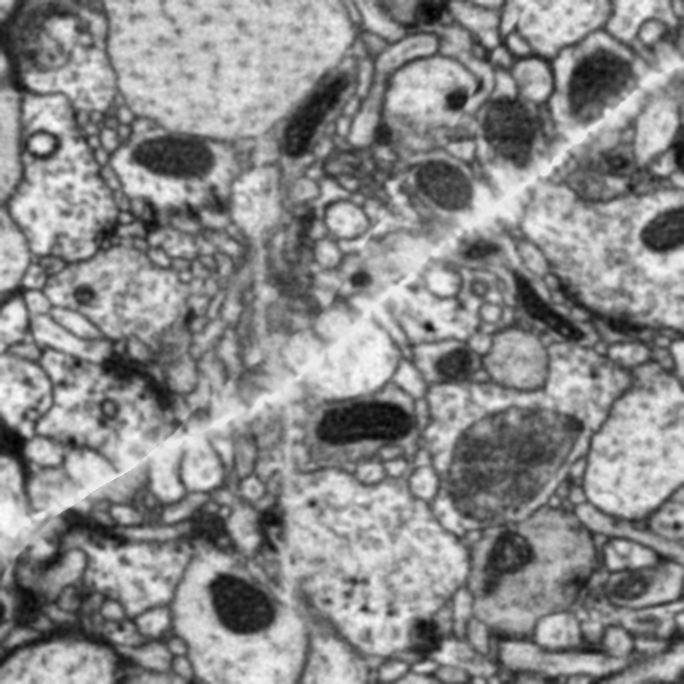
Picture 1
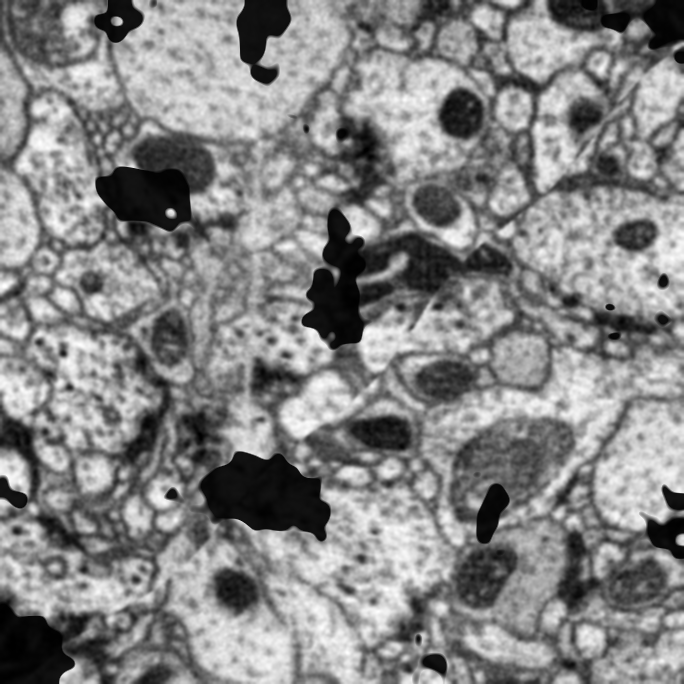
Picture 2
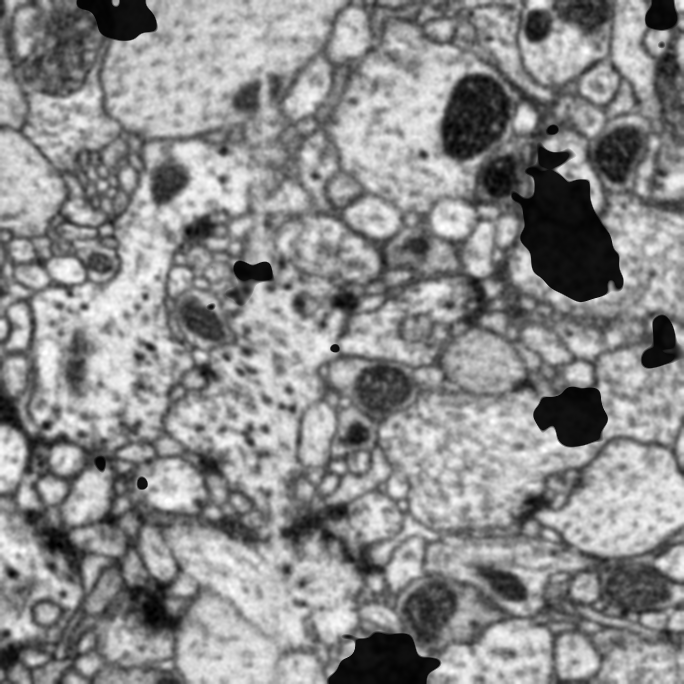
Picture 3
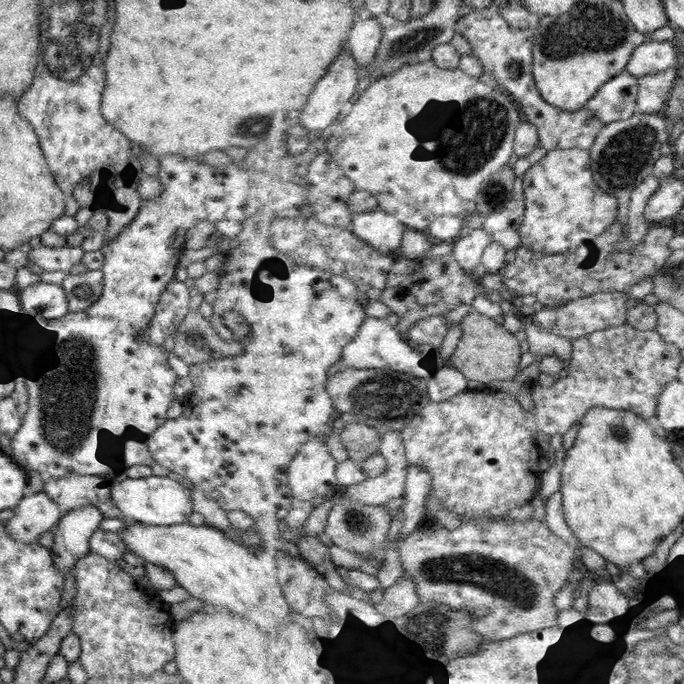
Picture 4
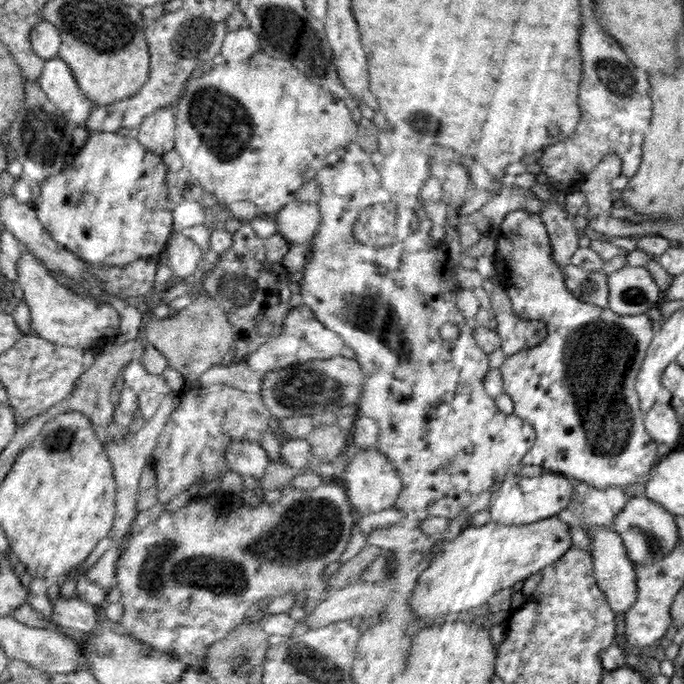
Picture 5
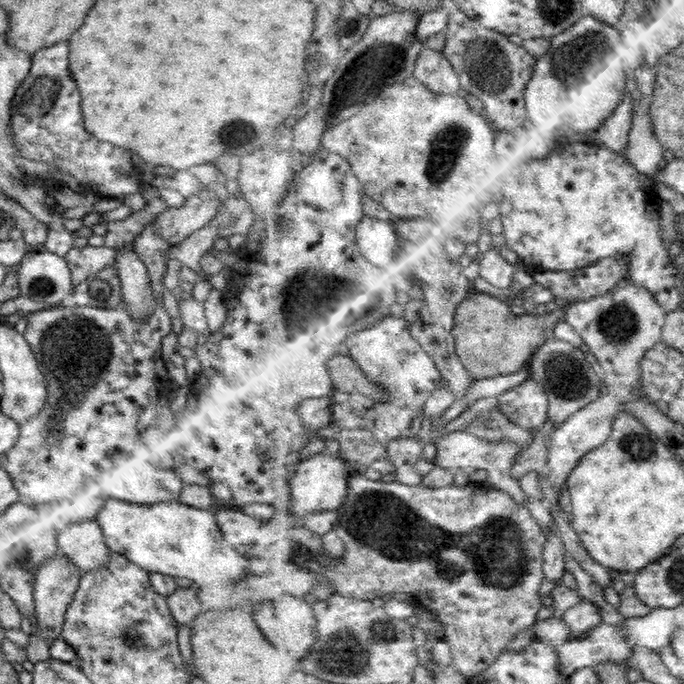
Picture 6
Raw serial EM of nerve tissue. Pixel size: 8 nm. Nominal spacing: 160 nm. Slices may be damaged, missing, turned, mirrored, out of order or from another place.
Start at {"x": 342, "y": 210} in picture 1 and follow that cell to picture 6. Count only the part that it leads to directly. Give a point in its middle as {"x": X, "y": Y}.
{"x": 378, "y": 240}

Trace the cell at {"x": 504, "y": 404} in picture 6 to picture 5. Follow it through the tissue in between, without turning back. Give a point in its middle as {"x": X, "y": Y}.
{"x": 151, "y": 389}

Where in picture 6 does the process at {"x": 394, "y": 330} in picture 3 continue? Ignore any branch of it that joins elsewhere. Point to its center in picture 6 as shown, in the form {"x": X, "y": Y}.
{"x": 390, "y": 355}

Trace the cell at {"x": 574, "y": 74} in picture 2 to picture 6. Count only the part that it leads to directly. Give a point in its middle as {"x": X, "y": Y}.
{"x": 585, "y": 204}

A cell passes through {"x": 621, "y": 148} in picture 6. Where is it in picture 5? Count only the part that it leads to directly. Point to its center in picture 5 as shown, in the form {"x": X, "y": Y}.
{"x": 55, "y": 82}

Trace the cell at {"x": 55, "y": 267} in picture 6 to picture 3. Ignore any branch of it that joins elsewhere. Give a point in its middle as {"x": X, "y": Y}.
{"x": 67, "y": 271}

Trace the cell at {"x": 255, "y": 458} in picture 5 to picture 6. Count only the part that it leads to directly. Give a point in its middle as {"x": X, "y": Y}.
{"x": 460, "y": 449}

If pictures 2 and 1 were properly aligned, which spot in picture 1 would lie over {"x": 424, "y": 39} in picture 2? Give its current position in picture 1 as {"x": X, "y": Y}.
{"x": 420, "y": 36}

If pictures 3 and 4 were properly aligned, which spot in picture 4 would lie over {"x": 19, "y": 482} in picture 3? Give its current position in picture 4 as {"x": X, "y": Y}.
{"x": 19, "y": 499}

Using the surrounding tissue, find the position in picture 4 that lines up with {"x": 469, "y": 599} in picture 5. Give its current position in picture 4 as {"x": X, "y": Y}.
{"x": 202, "y": 587}

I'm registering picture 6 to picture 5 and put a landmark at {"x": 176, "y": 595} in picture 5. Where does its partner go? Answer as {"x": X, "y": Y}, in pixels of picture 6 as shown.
{"x": 504, "y": 580}

